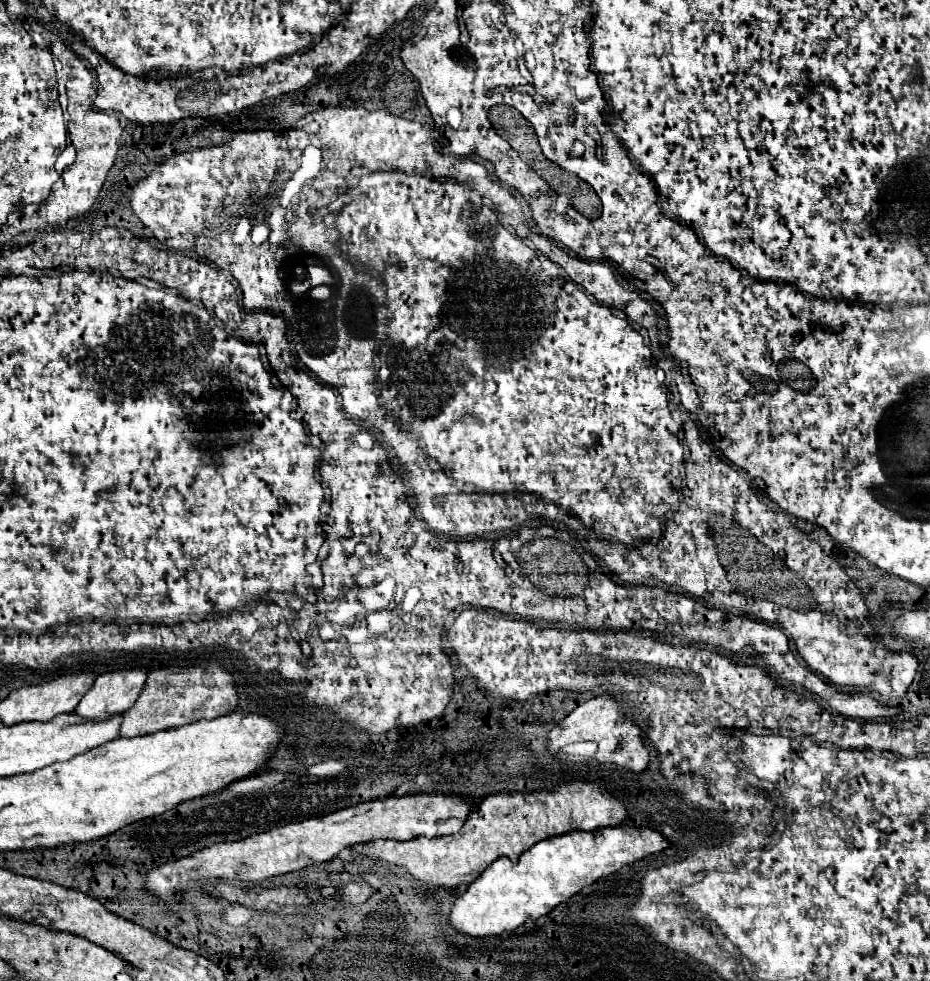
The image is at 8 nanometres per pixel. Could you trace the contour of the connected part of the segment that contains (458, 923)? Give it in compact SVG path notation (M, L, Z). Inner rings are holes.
M597 828L593 832L571 832L537 842L533 848L521 854L517 864L507 858L497 858L485 868L465 892L459 892L451 912L451 926L467 936L485 938L513 932L527 920L537 920L551 912L557 904L577 894L583 886L617 872L621 866L645 858L651 852L659 852L669 844L649 828Z

